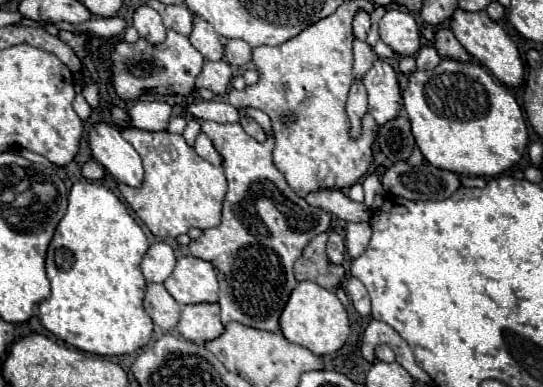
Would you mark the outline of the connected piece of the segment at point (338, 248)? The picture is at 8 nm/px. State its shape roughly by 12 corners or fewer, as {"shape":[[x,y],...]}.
{"shape":[[330,233],[326,253],[332,263],[344,261],[344,239]]}

